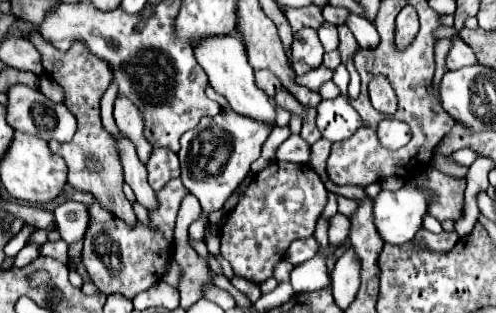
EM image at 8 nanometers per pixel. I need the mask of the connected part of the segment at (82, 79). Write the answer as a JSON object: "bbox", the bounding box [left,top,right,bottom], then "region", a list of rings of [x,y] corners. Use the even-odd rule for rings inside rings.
{"bbox":[29,31,137,225],"region":[[[37,31],[29,33],[29,41],[41,53],[43,65],[51,65],[47,73],[53,81],[57,81],[65,89],[65,105],[77,117],[77,123],[79,123],[73,141],[69,143],[49,141],[51,151],[63,157],[69,167],[69,185],[77,191],[91,193],[115,217],[123,219],[127,225],[135,225],[137,217],[133,213],[131,203],[123,195],[123,167],[119,163],[119,155],[115,155],[115,139],[103,129],[101,117],[99,117],[99,101],[111,83],[111,69],[107,67],[105,61],[95,59],[83,47],[83,43],[75,43],[69,51],[61,53],[51,43],[47,43]]]}

